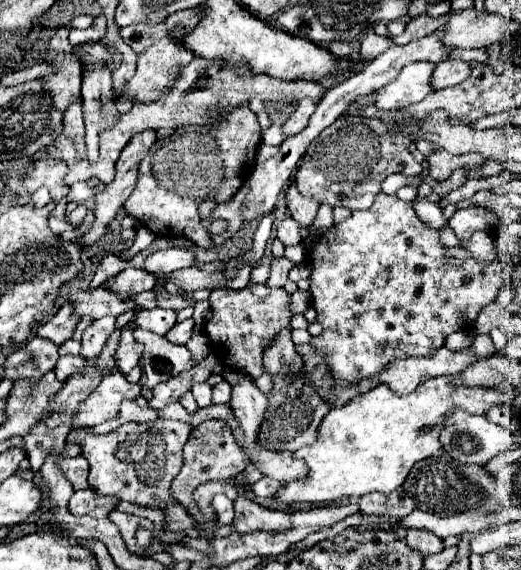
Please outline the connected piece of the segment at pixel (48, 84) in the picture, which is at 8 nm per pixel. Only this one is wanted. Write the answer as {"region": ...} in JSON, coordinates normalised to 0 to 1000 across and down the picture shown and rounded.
{"region":[[[107,93],[96,107],[100,128],[81,135],[81,156],[104,177],[104,191],[127,198],[142,177],[157,177],[157,118],[142,93]]]}

